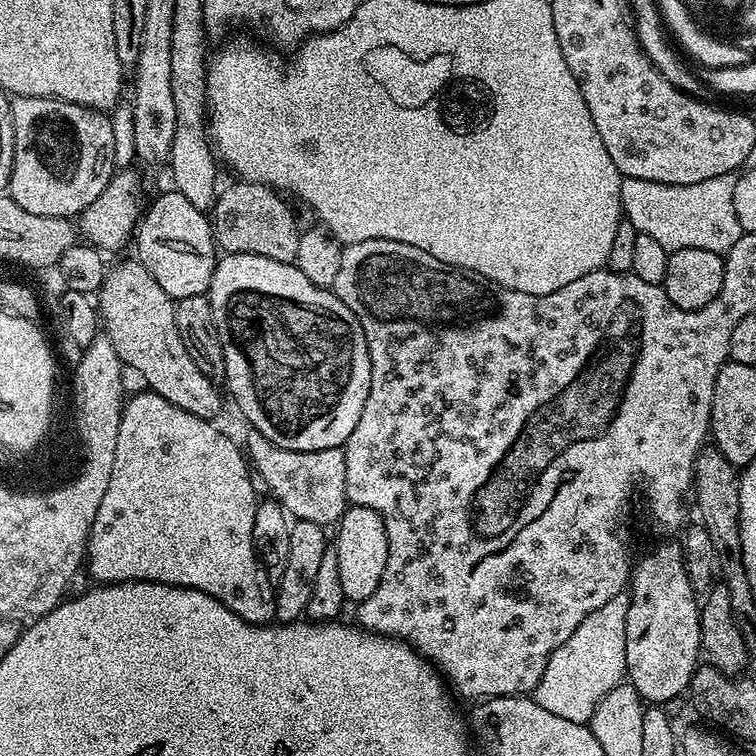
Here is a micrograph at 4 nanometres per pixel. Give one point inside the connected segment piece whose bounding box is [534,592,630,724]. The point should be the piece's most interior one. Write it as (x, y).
(591, 662)

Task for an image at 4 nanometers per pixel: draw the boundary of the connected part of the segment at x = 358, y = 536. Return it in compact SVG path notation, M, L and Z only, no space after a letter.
M354 504L345 508L336 530L334 551L338 558L338 578L342 578L344 599L348 602L368 600L370 594L378 590L382 570L386 570L386 558L388 557L386 526L374 510Z

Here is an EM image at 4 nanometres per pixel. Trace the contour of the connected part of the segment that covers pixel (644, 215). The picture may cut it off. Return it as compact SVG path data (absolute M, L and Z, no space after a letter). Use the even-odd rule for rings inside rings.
M731 172L697 184L663 184L626 176L620 181L620 211L637 233L650 234L667 252L701 248L727 254L742 235L734 214L736 178Z

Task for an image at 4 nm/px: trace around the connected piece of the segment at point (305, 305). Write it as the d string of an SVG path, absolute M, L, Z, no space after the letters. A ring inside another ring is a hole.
M224 254L216 261L216 269L206 293L210 304L236 304L236 312L232 312L232 336L228 336L228 345L224 347L225 372L223 379L228 382L228 388L240 407L240 412L252 423L255 431L261 432L270 442L290 450L326 450L327 448L343 448L350 434L354 434L354 426L358 426L358 418L362 418L362 406L366 406L366 394L370 390L370 354L366 346L364 331L360 320L342 301L336 293L327 287L315 285L306 278L295 263L274 262L274 258L262 258L258 254ZM240 284L294 284L288 288L288 296L256 296L260 288L248 288L244 296L240 296Z

